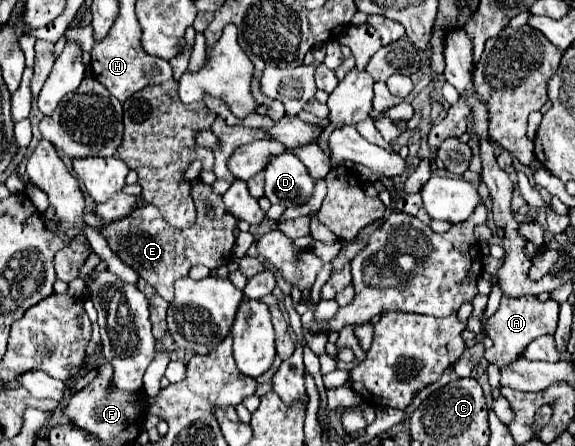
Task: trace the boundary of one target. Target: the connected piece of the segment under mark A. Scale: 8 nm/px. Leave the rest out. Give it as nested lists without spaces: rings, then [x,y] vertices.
[[[523,295],[517,299],[511,297],[501,297],[501,305],[493,317],[487,319],[485,323],[485,335],[493,341],[489,349],[485,349],[485,359],[487,363],[497,365],[499,369],[511,365],[519,357],[523,357],[525,347],[541,337],[541,335],[553,335],[557,329],[557,319],[559,319],[559,303],[557,301],[539,301],[535,295]]]

